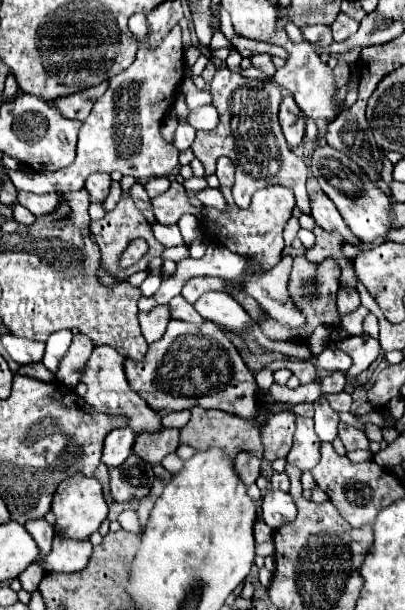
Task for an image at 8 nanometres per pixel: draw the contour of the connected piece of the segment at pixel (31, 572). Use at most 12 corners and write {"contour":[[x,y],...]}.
{"contour":[[37,563],[19,575],[27,593],[37,591],[43,575]]}

